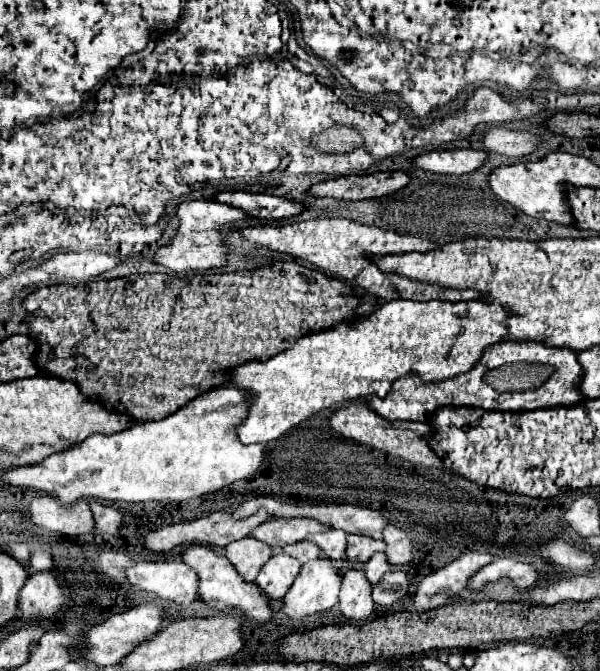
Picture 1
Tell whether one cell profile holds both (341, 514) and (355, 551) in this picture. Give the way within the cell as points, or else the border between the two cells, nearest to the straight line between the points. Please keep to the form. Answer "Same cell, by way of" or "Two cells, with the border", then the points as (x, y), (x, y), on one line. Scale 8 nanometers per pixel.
Two cells, with the border (348, 534), (366, 535), (367, 537), (372, 537), (373, 539), (382, 540)

